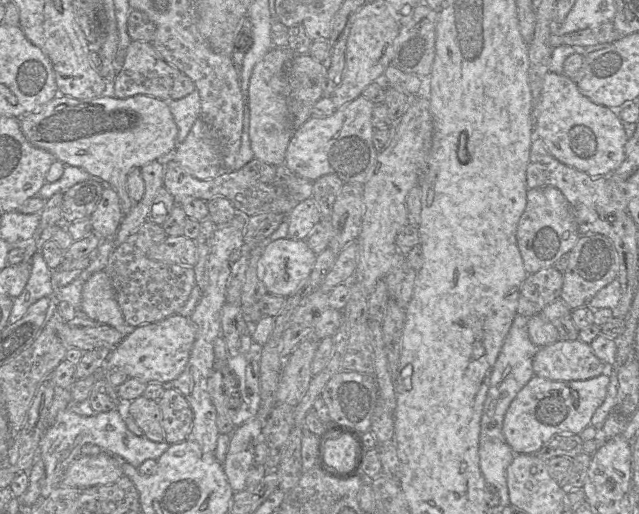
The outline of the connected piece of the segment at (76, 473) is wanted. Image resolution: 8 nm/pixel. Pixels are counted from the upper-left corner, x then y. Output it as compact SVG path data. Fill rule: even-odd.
M108 452L94 456L81 456L73 460L60 482L60 486L86 488L115 483L124 474L120 458Z

